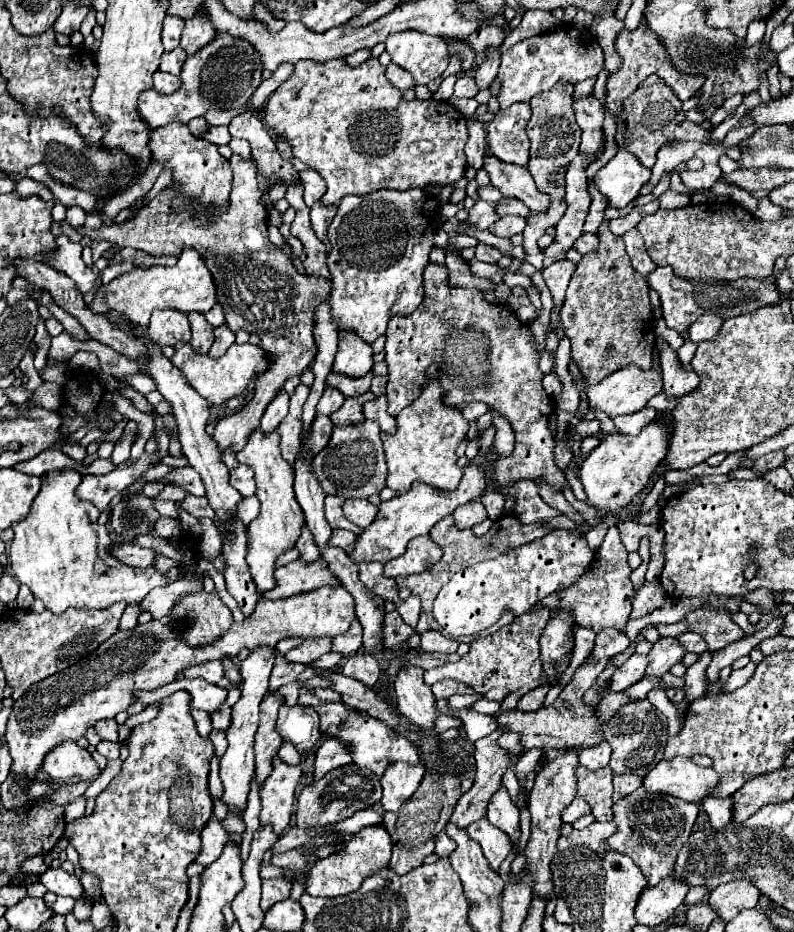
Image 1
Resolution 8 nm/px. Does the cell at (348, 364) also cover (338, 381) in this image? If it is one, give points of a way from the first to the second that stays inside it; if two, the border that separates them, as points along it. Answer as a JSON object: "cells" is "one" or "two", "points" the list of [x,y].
{"cells":"two","points":[[333,370],[336,373],[343,373],[344,375],[348,375],[348,377],[353,377],[354,379],[365,377],[369,372],[371,372]]}

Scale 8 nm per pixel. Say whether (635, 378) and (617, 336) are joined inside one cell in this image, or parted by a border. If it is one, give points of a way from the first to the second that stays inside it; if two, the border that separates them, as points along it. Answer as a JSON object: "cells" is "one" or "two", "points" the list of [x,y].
{"cells":"two","points":[[589,384],[598,384],[604,380],[604,377],[628,365],[637,365],[643,371],[649,371],[655,364]]}

